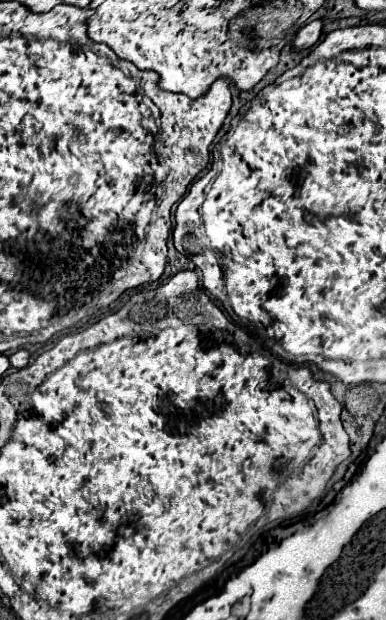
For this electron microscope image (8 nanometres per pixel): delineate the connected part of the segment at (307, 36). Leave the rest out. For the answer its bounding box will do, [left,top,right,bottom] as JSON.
[292,19,322,51]

